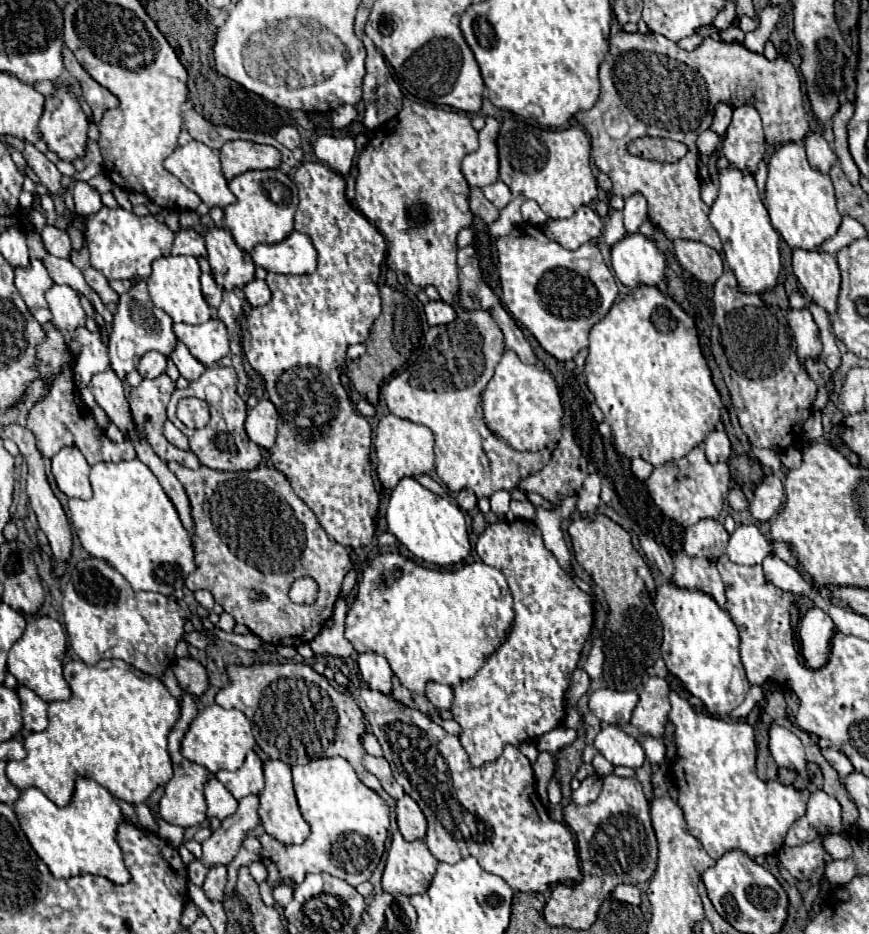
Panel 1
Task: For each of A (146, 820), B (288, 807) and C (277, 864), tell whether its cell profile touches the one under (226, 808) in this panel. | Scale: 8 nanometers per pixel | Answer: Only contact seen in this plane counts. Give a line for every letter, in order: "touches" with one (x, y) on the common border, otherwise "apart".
A: apart
B: apart
C: apart

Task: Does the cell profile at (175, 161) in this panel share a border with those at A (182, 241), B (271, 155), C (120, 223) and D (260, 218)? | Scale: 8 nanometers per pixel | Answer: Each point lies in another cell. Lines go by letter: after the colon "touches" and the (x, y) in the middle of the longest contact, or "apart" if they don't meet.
A: apart
B: touches (221, 167)
C: apart
D: touches (233, 194)

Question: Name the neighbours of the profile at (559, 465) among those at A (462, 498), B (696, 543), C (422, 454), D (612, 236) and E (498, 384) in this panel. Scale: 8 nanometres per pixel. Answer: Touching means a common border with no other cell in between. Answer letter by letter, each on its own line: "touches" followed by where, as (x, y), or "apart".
A: apart
B: apart
C: apart
D: apart
E: touches (560, 438)

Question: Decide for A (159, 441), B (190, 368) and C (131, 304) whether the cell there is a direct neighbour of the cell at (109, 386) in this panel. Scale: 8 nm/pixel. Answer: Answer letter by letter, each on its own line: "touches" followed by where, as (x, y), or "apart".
A: touches (128, 405)
B: apart
C: touches (117, 377)

